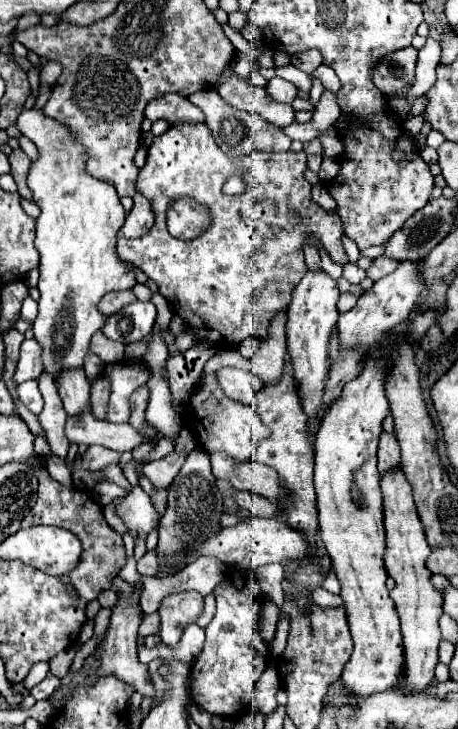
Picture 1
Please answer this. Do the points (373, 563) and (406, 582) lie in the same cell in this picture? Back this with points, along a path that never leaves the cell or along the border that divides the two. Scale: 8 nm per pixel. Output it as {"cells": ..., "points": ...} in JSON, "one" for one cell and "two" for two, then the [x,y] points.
{"cells":"two","points":[[380,484],[382,489],[384,507],[384,526],[386,541],[383,561],[385,571],[387,571],[388,576]]}

